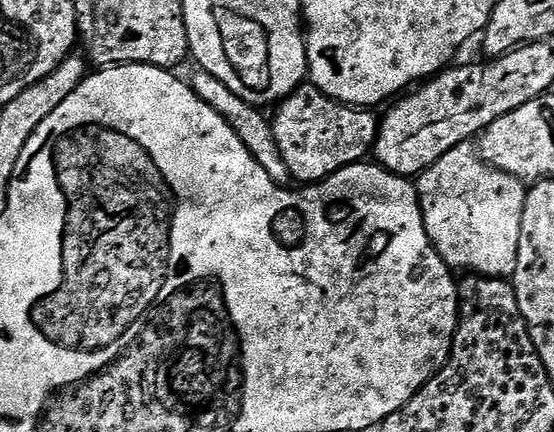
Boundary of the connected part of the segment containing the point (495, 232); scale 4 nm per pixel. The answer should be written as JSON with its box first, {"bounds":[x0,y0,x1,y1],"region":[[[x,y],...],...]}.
{"bounds":[417,144,527,279],"region":[[[474,144],[453,147],[433,167],[420,173],[417,178],[419,206],[425,219],[425,231],[433,247],[441,255],[445,264],[452,270],[467,269],[468,274],[481,277],[511,279],[517,267],[517,243],[521,243],[521,215],[525,211],[527,189],[524,182],[518,181],[500,169],[494,169],[488,161],[479,156]]]}

